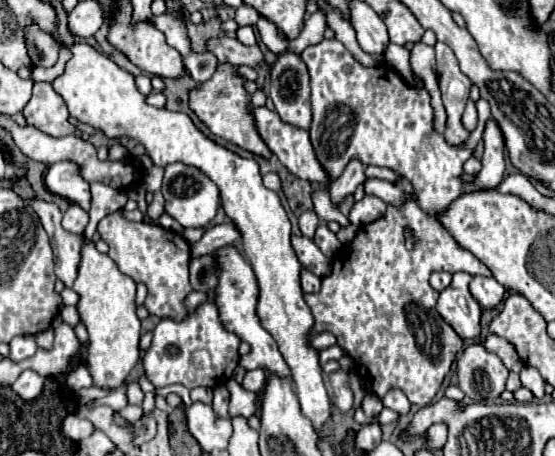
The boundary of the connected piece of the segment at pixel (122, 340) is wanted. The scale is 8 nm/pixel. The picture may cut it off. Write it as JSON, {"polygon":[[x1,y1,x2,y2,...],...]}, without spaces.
{"polygon":[[89,242,83,244,79,276,73,284,73,290,79,294,77,310,89,332,87,366,91,376,99,388,117,388,139,360,141,322,135,312,135,282,123,274,107,254,97,252,95,244]]}

